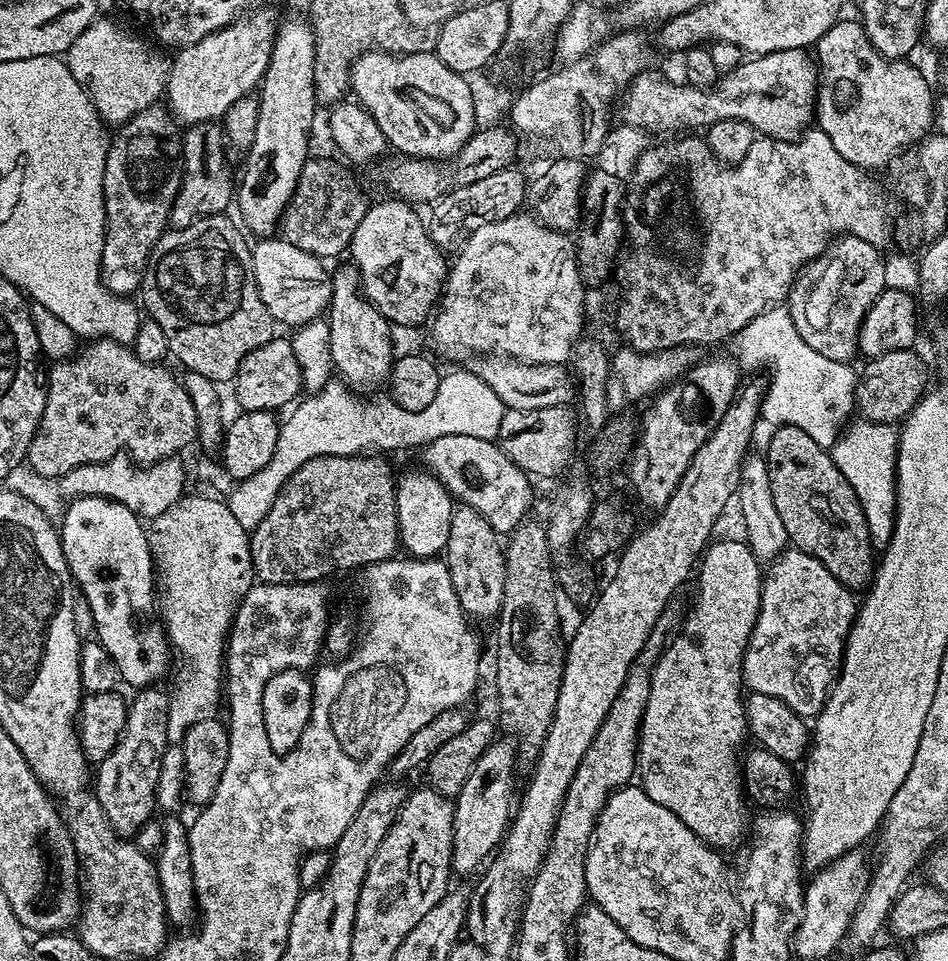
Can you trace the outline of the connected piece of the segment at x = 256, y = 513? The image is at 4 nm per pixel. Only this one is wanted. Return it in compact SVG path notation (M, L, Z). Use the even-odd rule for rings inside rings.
M333 378L322 390L305 395L287 413L289 416L283 417L274 458L270 458L270 462L262 466L258 474L239 481L235 485L236 489L226 496L230 513L238 518L241 526L247 530L256 528L258 522L266 518L270 506L274 506L277 496L290 477L314 458L358 456L375 452L389 454L388 452L396 452L399 448L419 449L432 443L430 428L424 424L424 410L402 410L391 398L372 400L369 404L363 404L359 398L361 399L343 380Z

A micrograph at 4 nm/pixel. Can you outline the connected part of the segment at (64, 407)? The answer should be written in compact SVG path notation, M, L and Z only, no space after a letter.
M103 338L93 339L91 342L79 349L76 355L69 356L67 360L62 360L51 365L52 369L46 372L46 406L42 410L42 418L38 422L38 430L34 434L34 438L28 447L26 457L27 467L32 467L40 476L52 476L51 478L59 478L65 476L68 472L76 472L86 464L101 464L114 456L119 456L125 452L137 465L147 466L156 463L157 460L166 460L180 454L180 451L196 440L196 411L194 410L194 402L190 402L190 394L186 394L183 383L168 368L163 368L163 363L147 364L137 358L135 352L127 344L119 344L113 340L105 340Z

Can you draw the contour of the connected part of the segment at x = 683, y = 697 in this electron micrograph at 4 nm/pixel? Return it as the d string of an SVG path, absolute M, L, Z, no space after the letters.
M743 539L718 540L709 543L698 561L697 604L689 616L687 613L683 617L678 631L650 672L652 685L644 717L640 719L638 737L638 784L646 795L658 802L658 806L666 806L666 810L680 816L696 836L725 850L734 847L743 836L745 839L749 823L748 812L744 809L742 768L738 756L736 760L736 751L745 747L744 736L746 740L749 735L748 717L744 714L746 700L743 695L740 697L742 665L748 639L758 618L764 581L762 564Z

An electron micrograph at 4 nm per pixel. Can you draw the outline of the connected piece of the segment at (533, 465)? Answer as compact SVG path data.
M567 405L538 410L505 409L497 436L500 448L530 476L558 475L567 466L576 446L576 418L570 409Z

